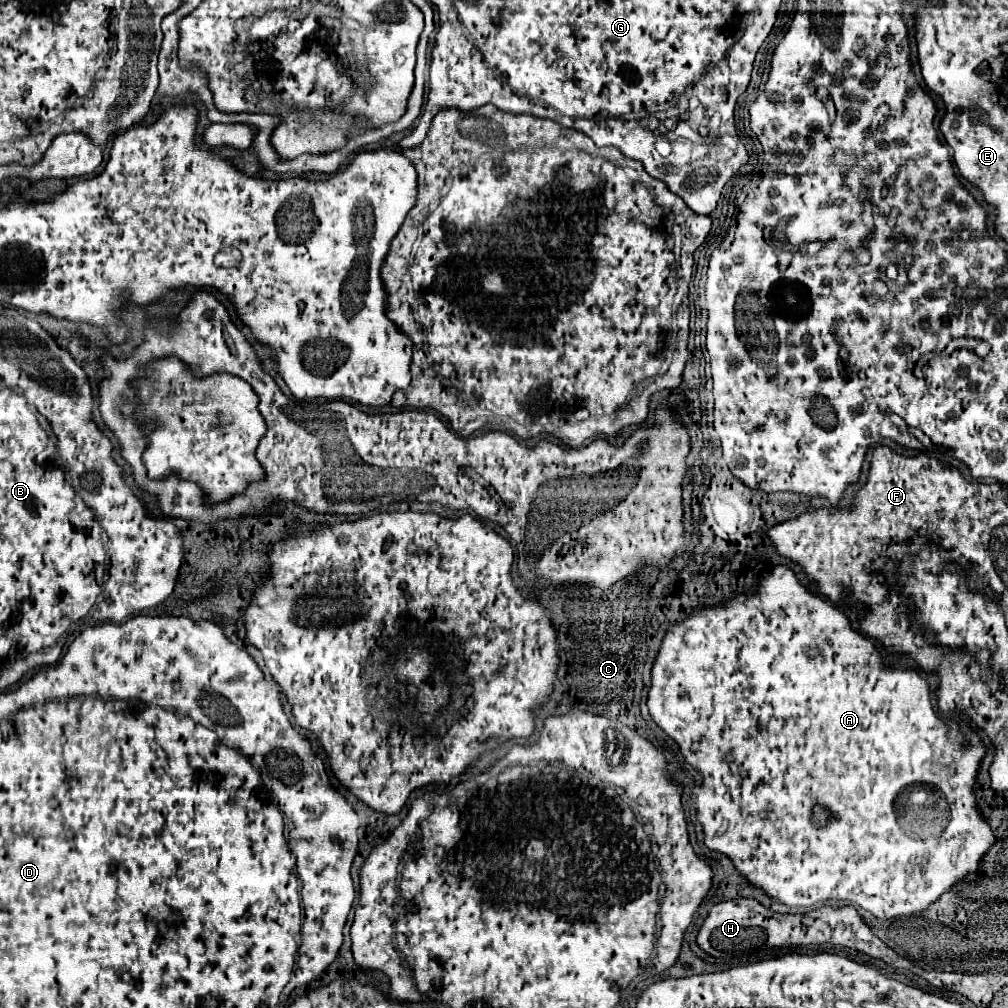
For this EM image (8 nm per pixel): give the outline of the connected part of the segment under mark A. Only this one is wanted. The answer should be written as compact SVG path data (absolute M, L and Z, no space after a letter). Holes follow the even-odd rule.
M776 567L766 579L760 581L760 587L758 587L756 593L738 595L738 597L734 597L732 601L728 601L726 607L718 607L718 609L712 609L712 611L704 611L704 613L698 613L698 615L690 615L690 617L684 619L682 623L672 625L670 631L666 633L666 637L664 637L664 641L662 641L662 647L660 647L660 651L658 651L658 657L656 657L656 661L654 661L654 669L652 669L652 687L650 687L650 693L648 693L648 709L650 709L650 715L652 715L652 719L658 723L658 727L662 727L664 733L670 735L670 737L678 743L684 759L686 759L692 767L696 767L696 769L702 771L704 783L702 783L702 789L700 789L698 795L696 795L694 805L696 805L696 811L698 811L698 819L700 819L700 823L702 823L702 827L704 827L704 843L706 843L706 847L712 849L712 851L720 851L720 853L728 855L728 857L734 861L736 869L738 869L742 875L746 875L746 879L748 879L752 885L756 885L756 887L760 887L762 891L766 891L772 899L778 899L780 903L796 905L796 907L820 905L820 903L824 903L824 901L850 901L850 903L860 905L862 909L870 911L870 913L876 915L878 919L894 919L894 917L902 917L902 915L912 915L912 913L916 913L916 911L928 909L928 905L930 905L932 901L936 901L944 891L950 889L950 887L934 887L934 885L938 885L938 883L934 883L934 881L960 881L966 873L978 871L978 861L980 861L982 855L994 845L996 837L994 837L990 825L984 821L984 817L982 817L982 821L980 821L980 813L978 813L978 809L976 809L976 799L974 799L976 771L978 771L978 765L980 765L980 761L982 761L982 757L984 757L984 745L982 745L982 741L980 741L977 732L968 723L964 721L952 722L938 719L936 713L932 711L928 683L920 677L920 673L912 667L901 668L895 666L896 665L888 666L882 663L882 661L880 661L880 653L878 653L878 649L874 647L874 643L872 643L868 637L864 637L862 633L858 633L856 629L850 627L848 617L838 609L838 605L832 605L828 599L822 599L822 597L816 597L816 595L808 593L808 589L802 587L802 583L794 577L794 573L792 573L788 567ZM814 801L824 803L824 807L828 807L834 815L838 815L838 819L830 819L828 825L822 827L822 829L814 827L812 821L810 821L810 809L812 809Z

